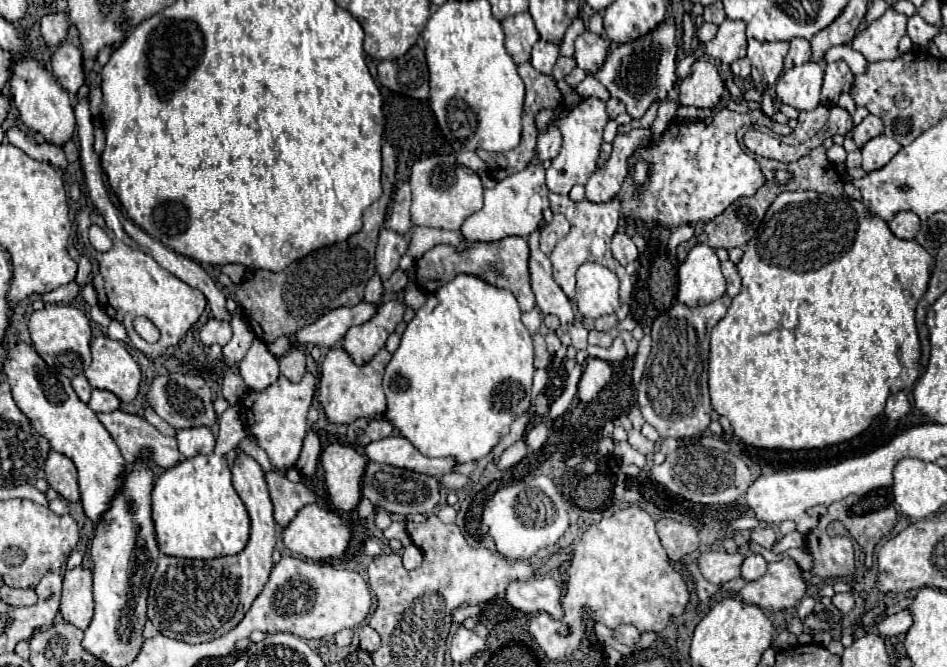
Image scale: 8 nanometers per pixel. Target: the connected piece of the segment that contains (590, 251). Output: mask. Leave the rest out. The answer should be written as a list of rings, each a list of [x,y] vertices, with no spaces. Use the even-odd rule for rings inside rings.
[[[551,193],[549,201],[551,201],[551,211],[563,213],[571,223],[571,231],[567,233],[567,237],[563,237],[549,255],[551,263],[553,263],[553,279],[563,289],[563,293],[573,301],[573,297],[575,297],[575,271],[585,261],[599,261],[619,277],[621,299],[623,299],[623,295],[629,297],[631,295],[629,275],[625,273],[625,267],[611,255],[611,249],[609,249],[611,247],[611,237],[615,235],[615,231],[619,227],[619,207],[621,207],[619,199],[613,197],[611,201],[605,201],[605,203],[591,203],[591,201],[583,199],[583,201],[573,203],[573,199],[569,195]]]

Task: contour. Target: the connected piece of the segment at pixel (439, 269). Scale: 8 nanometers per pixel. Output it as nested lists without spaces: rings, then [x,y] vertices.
[[[513,235],[513,237],[505,237],[501,241],[495,241],[495,243],[473,243],[463,253],[457,253],[451,245],[437,245],[415,263],[415,269],[417,269],[417,283],[427,293],[437,291],[439,287],[443,287],[445,283],[455,279],[455,275],[459,275],[459,273],[471,273],[471,275],[485,279],[487,283],[491,283],[495,287],[509,289],[517,297],[521,311],[531,311],[535,307],[535,295],[529,285],[527,263],[529,263],[527,241],[523,237]]]

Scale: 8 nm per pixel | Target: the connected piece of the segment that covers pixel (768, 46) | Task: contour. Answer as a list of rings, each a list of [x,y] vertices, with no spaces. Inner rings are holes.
[[[749,39],[747,57],[751,61],[751,77],[753,83],[773,85],[783,69],[783,59],[789,51],[787,41],[757,41]]]

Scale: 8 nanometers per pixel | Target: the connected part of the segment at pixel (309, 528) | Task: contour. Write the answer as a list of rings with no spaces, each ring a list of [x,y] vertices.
[[[305,505],[297,517],[287,525],[287,529],[283,531],[283,543],[287,549],[291,549],[295,555],[301,555],[305,559],[331,559],[331,557],[339,557],[345,553],[347,545],[351,539],[351,529],[347,525],[345,519],[341,519],[337,513],[327,511],[319,505]]]

